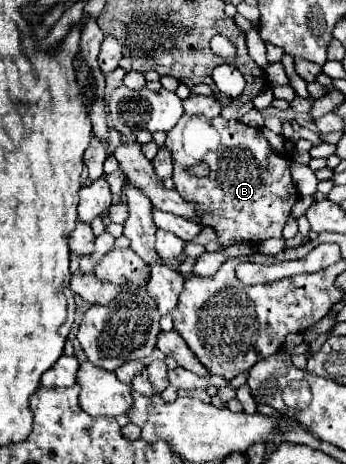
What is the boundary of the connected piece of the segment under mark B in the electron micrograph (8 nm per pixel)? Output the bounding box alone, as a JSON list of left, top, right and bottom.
[166,115,298,249]

